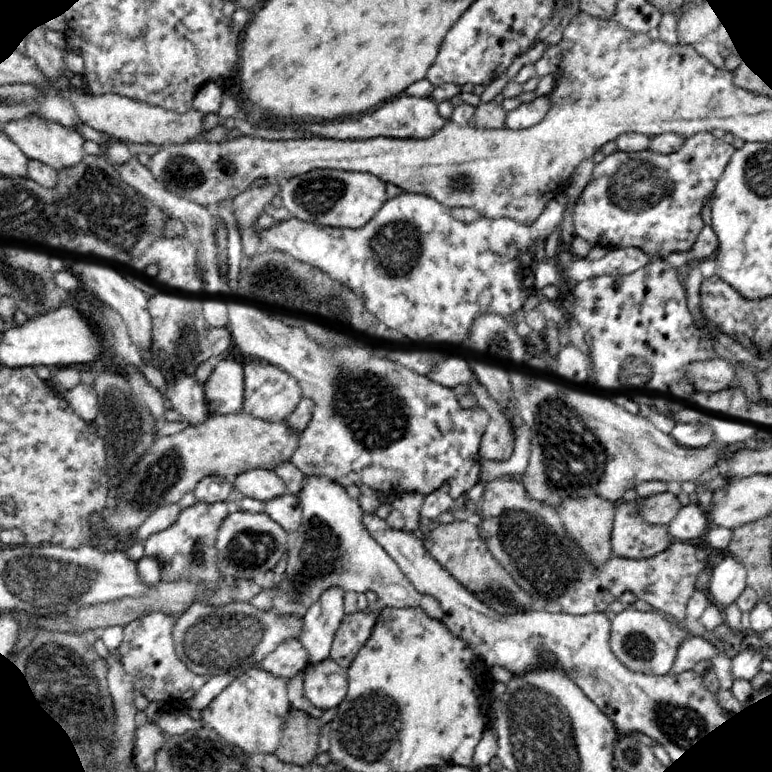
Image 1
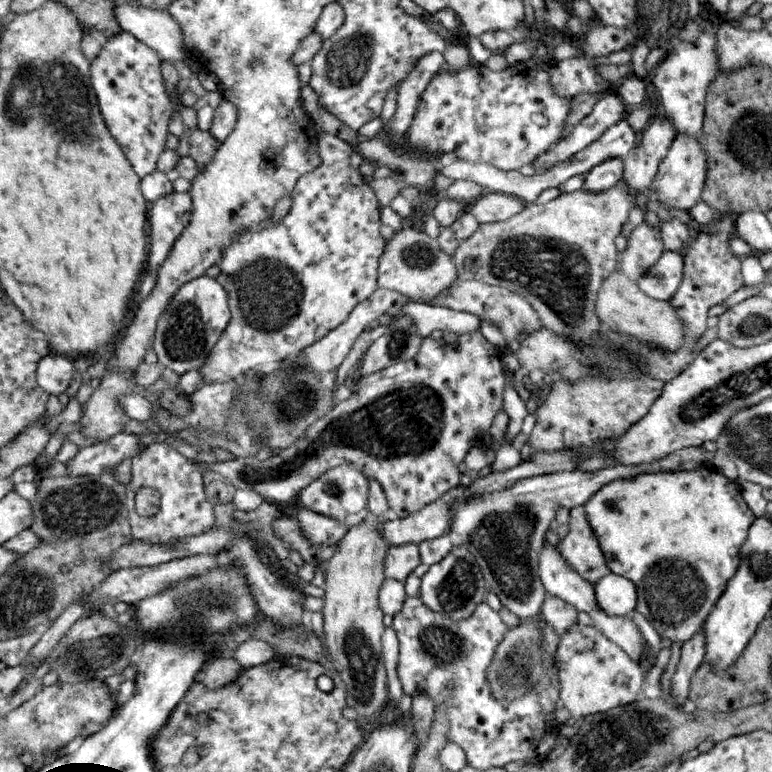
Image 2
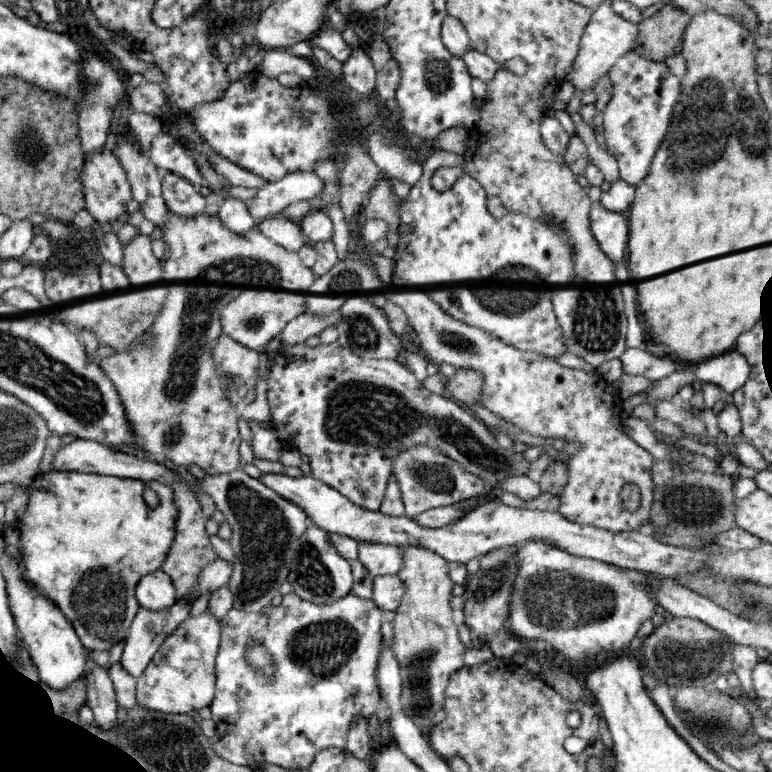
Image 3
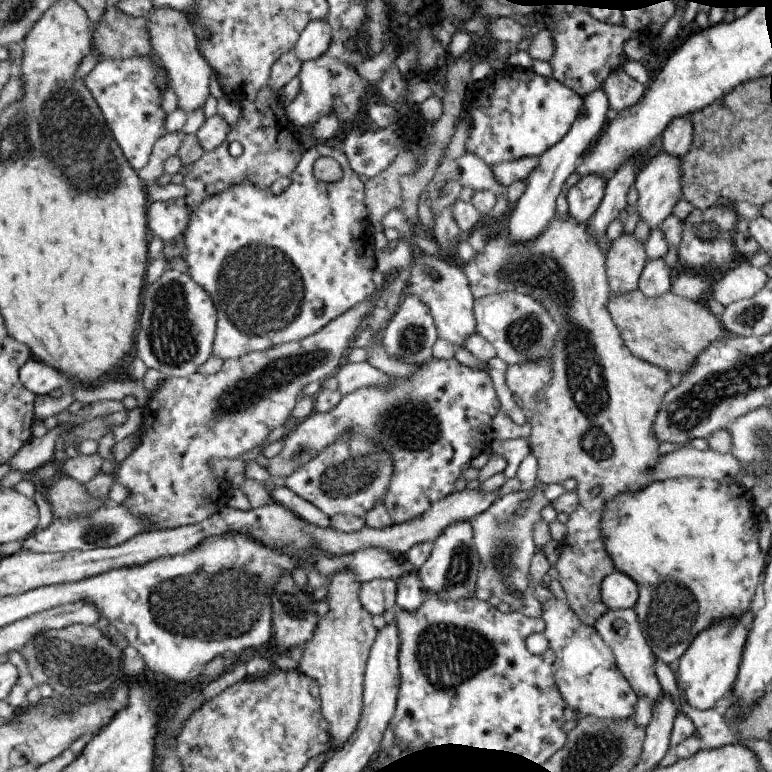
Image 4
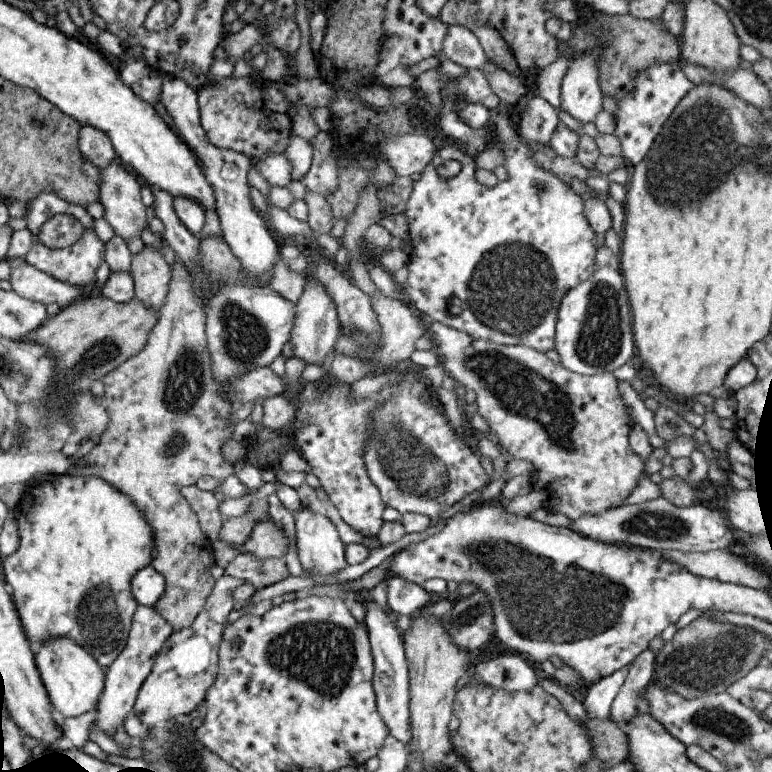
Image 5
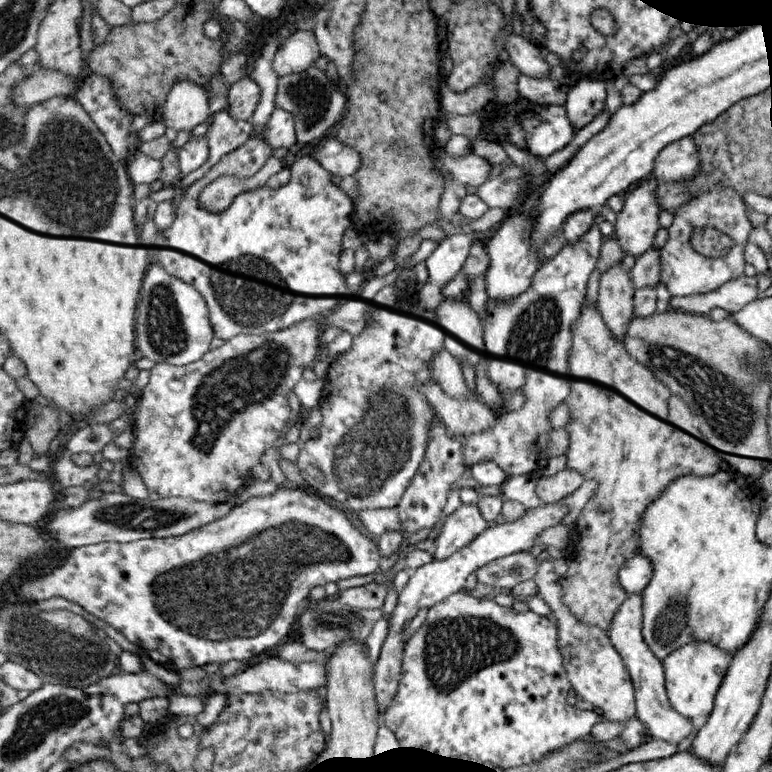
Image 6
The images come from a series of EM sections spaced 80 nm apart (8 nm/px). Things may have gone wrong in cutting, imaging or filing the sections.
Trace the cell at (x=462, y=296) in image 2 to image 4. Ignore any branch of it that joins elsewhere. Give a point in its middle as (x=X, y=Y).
(x=519, y=328)

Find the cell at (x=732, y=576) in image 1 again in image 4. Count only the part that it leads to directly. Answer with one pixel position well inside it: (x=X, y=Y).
(x=769, y=237)

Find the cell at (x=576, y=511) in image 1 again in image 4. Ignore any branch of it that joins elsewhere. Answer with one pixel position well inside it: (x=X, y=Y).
(x=667, y=331)

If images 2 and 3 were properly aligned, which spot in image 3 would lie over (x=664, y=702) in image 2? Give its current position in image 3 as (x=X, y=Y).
(x=112, y=704)

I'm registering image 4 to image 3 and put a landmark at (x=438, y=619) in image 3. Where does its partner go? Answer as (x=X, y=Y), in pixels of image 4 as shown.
(x=333, y=624)

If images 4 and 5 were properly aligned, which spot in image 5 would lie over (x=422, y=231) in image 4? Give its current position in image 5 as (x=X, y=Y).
(x=349, y=231)

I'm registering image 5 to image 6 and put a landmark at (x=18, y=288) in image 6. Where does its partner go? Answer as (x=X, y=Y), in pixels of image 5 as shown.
(x=748, y=293)

